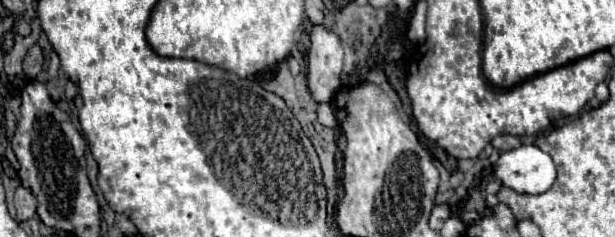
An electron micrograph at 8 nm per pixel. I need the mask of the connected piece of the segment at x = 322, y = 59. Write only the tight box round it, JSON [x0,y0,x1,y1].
[308,25,344,103]

